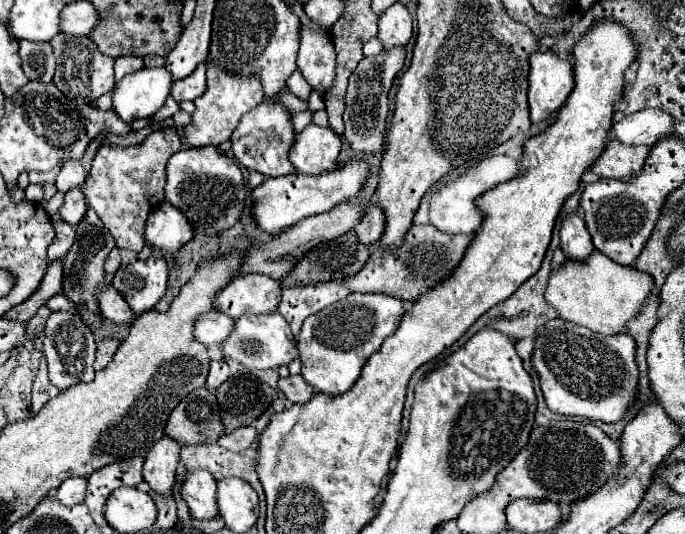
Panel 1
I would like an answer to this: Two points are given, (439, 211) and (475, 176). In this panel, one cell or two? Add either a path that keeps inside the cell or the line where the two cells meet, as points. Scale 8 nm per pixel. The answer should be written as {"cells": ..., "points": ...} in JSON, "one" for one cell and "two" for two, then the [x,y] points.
{"cells":"one","points":[[452,188]]}

